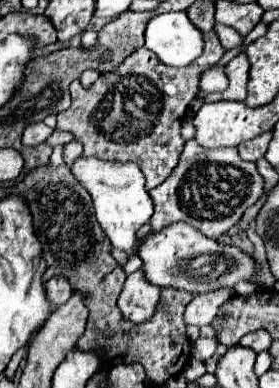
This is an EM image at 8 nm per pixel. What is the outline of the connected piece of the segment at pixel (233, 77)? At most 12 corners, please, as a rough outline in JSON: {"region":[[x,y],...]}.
{"region":[[237,54],[227,66],[229,88],[205,96],[205,102],[247,98],[249,58]]}

